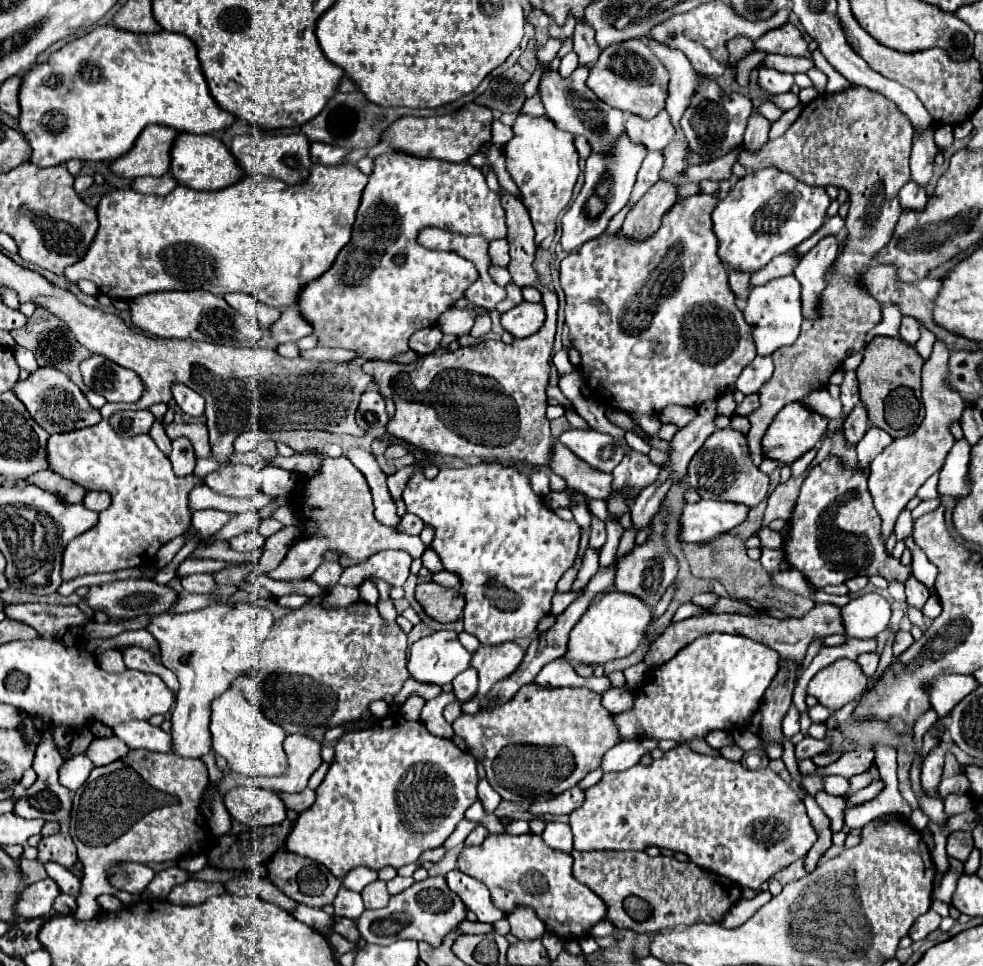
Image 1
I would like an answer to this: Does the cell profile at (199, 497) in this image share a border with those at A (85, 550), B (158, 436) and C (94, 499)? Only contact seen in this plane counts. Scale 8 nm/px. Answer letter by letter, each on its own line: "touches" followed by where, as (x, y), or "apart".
A: touches (187, 496)
B: apart
C: apart

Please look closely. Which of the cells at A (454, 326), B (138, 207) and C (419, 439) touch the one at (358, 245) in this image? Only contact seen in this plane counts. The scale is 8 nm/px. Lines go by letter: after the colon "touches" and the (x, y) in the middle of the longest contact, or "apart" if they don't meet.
A: touches (442, 313)
B: touches (341, 248)
C: touches (505, 214)

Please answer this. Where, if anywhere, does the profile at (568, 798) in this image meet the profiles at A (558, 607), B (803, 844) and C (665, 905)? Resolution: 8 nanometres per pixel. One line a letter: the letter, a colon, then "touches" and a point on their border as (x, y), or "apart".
A: apart
B: touches (578, 805)
C: apart

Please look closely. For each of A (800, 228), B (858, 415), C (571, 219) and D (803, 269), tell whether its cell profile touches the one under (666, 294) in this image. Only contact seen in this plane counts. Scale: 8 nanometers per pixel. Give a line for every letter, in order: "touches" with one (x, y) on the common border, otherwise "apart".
A: touches (713, 228)
B: apart
C: touches (586, 241)
D: apart

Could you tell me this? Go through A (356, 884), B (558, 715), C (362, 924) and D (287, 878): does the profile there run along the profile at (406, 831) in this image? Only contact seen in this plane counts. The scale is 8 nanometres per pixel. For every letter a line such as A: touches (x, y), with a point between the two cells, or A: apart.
A: touches (359, 866)
B: touches (471, 754)
C: apart
D: touches (315, 861)

